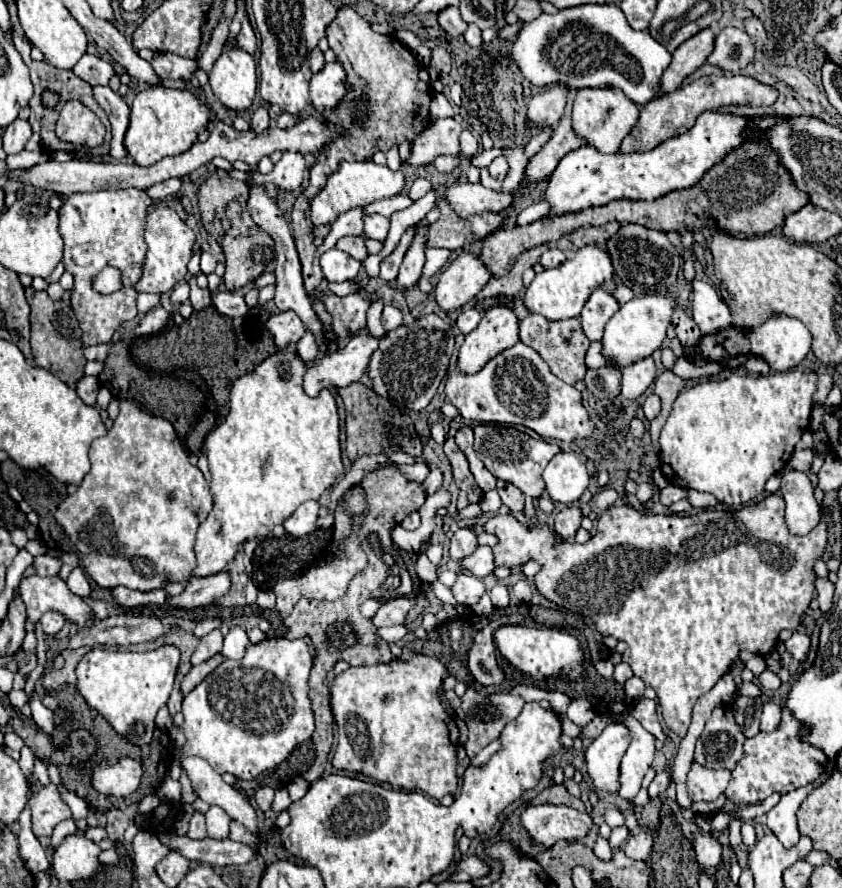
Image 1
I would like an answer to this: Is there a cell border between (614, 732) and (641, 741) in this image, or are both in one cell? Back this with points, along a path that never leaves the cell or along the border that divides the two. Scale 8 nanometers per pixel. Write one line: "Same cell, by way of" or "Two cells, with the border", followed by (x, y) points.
Two cells, with the border (617, 792), (619, 790), (621, 759), (630, 747), (631, 742), (630, 730), (626, 724), (621, 723), (621, 720)

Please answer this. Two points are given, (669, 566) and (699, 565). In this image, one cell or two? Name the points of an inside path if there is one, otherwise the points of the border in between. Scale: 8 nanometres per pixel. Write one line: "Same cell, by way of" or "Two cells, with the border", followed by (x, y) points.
Same cell, by way of (684, 568)

